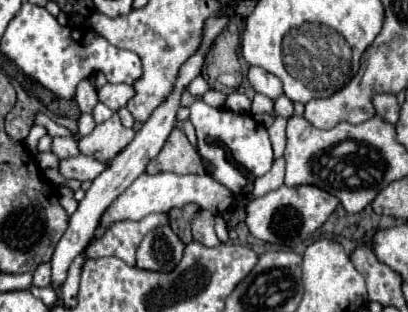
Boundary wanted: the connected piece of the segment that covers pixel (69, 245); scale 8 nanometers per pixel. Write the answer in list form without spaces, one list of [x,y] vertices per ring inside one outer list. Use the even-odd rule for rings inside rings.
[[[218,16],[218,18],[210,18],[208,22],[206,22],[206,28],[204,28],[204,40],[202,40],[202,46],[198,48],[198,52],[194,54],[194,56],[190,56],[188,58],[188,62],[180,68],[180,74],[178,74],[178,80],[176,80],[176,86],[174,86],[174,92],[168,96],[168,100],[166,102],[162,102],[156,110],[154,110],[154,114],[150,116],[150,120],[138,130],[138,134],[136,134],[136,138],[112,160],[112,162],[108,162],[108,166],[106,166],[106,170],[92,182],[92,186],[90,186],[90,190],[86,192],[86,196],[84,196],[84,200],[80,202],[80,206],[78,206],[78,210],[70,216],[70,224],[68,224],[68,230],[64,232],[64,236],[60,238],[60,242],[58,242],[58,246],[56,246],[56,250],[54,250],[54,256],[52,256],[52,288],[56,290],[56,292],[60,292],[60,286],[62,286],[62,282],[66,280],[66,272],[68,272],[68,266],[70,266],[70,262],[88,246],[88,242],[90,242],[90,238],[92,238],[92,234],[94,234],[94,230],[96,230],[96,226],[98,226],[98,220],[100,220],[100,216],[102,216],[102,212],[112,204],[112,200],[116,200],[140,174],[144,174],[146,172],[146,166],[148,166],[148,162],[152,160],[152,158],[156,158],[158,156],[158,152],[162,150],[162,146],[164,146],[164,142],[168,140],[168,134],[172,132],[172,128],[176,126],[176,112],[178,112],[178,108],[180,108],[180,94],[184,92],[184,88],[200,74],[200,70],[202,70],[202,64],[204,64],[204,56],[206,56],[206,52],[208,52],[208,48],[210,48],[210,44],[212,44],[212,40],[222,32],[222,28],[228,24],[228,18],[226,16]]]

